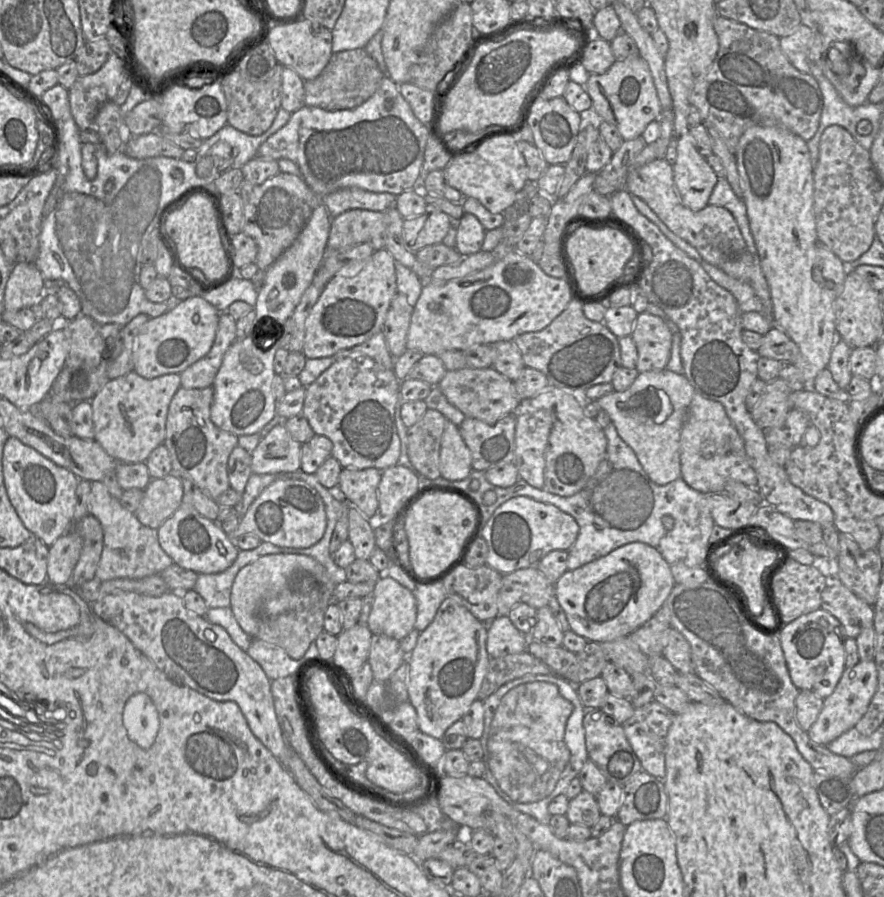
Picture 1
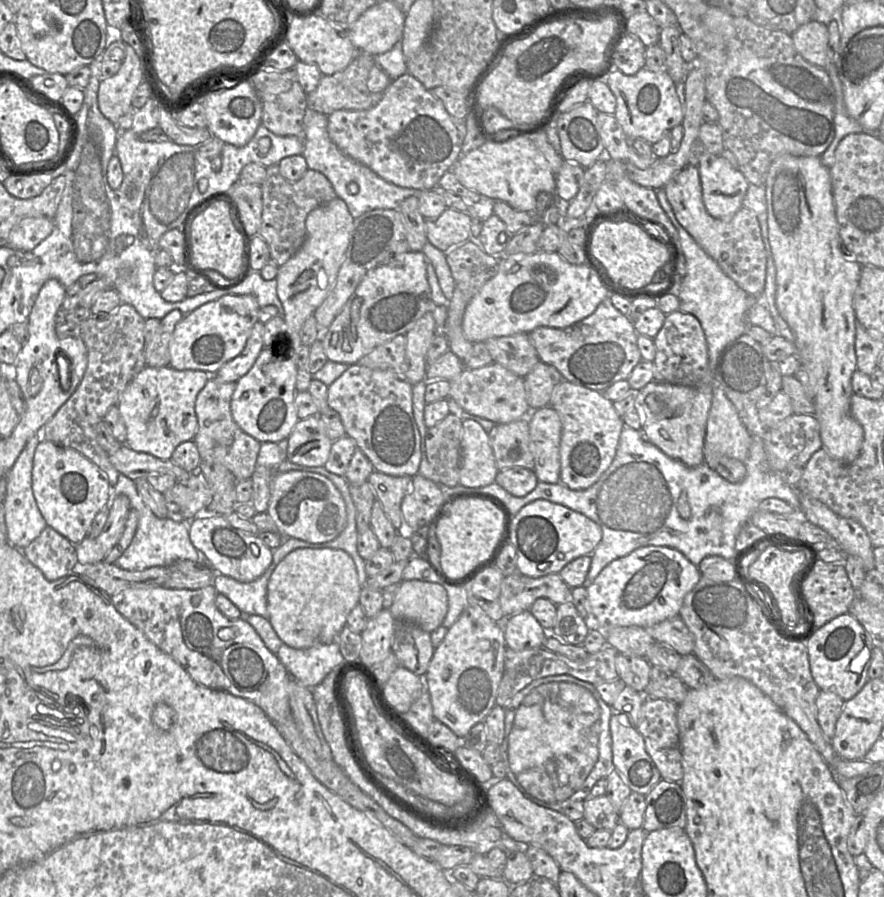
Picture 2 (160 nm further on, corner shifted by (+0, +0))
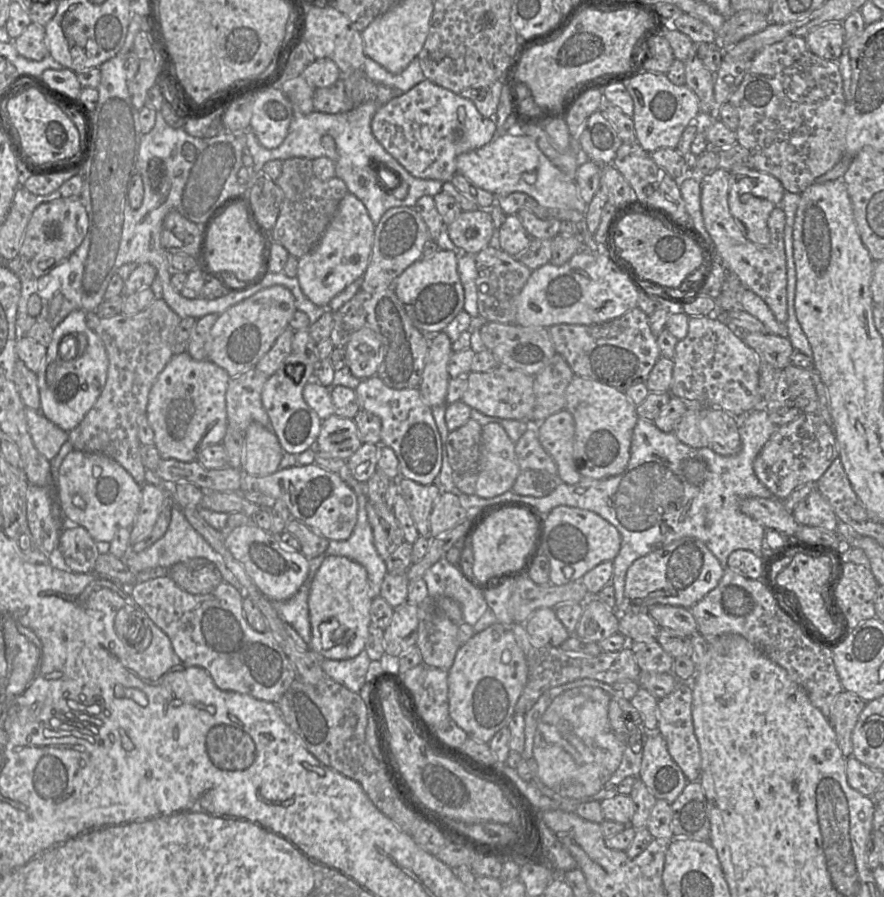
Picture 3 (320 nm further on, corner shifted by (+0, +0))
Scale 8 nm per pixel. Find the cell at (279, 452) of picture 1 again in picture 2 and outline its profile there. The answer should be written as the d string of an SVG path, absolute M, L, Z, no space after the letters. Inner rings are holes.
M317 417L300 419L287 440L286 460L304 466L322 467L333 441L327 437Z

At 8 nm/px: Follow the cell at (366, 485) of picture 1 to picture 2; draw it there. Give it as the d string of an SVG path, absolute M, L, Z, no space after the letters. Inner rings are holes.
M374 471L368 477L367 483L372 487L377 501L393 526L397 530L406 528L401 503L411 490L411 478Z

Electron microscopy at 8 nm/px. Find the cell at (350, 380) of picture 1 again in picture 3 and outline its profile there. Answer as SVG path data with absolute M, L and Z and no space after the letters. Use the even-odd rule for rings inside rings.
M378 376L360 381L354 389L361 410L381 419L380 444L391 448L399 461L399 476L420 484L435 484L442 468L443 443L429 407L418 389L394 389Z

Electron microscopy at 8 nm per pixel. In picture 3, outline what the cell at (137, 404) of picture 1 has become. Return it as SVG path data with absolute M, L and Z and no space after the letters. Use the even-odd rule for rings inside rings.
M188 352L171 358L151 387L145 414L162 459L196 461L205 447L223 441L228 428L226 391L230 379L225 369L207 359L196 360Z

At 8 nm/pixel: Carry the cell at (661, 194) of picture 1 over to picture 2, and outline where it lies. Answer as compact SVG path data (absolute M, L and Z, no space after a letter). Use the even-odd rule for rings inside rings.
M687 165L662 189L677 221L697 244L744 291L756 298L761 296L765 286L767 256L756 214L752 210L742 207L730 219L712 217L703 203L697 167Z

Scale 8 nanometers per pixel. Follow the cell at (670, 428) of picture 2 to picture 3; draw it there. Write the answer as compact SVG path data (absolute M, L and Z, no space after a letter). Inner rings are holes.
M689 406L672 432L682 443L690 447L707 447L722 456L735 455L741 447L740 418L720 408Z

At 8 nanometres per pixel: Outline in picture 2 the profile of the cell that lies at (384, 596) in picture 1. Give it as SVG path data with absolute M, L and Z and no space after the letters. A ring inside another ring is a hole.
M402 580L395 587L388 610L396 620L417 624L426 632L439 628L448 610L448 597L441 584Z

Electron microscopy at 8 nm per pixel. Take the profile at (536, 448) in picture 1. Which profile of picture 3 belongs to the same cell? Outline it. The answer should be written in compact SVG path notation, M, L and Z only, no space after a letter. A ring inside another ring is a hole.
M566 409L560 410L537 424L538 438L543 448L555 460L559 480L575 484L583 479L574 463L575 421Z

